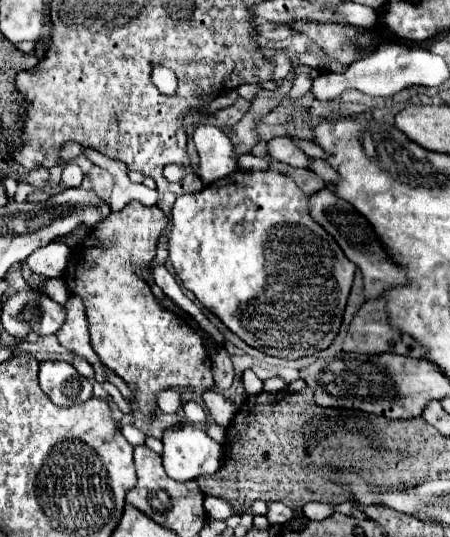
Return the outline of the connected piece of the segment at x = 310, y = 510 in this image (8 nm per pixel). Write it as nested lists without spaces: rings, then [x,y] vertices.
[[[309,502],[303,506],[303,514],[309,518],[309,520],[325,520],[329,514],[333,512],[333,508],[329,504],[319,504],[319,502]]]

